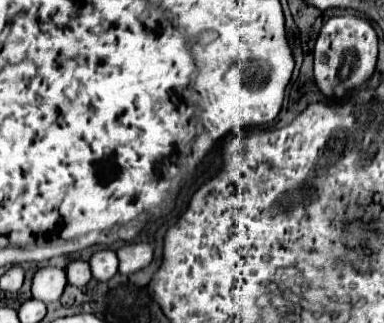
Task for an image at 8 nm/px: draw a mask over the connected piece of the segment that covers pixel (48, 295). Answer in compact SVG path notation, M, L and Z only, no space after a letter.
M57 267L39 269L33 277L33 287L31 287L33 299L39 299L43 303L59 301L65 285L67 285L67 277L63 269L57 269Z

